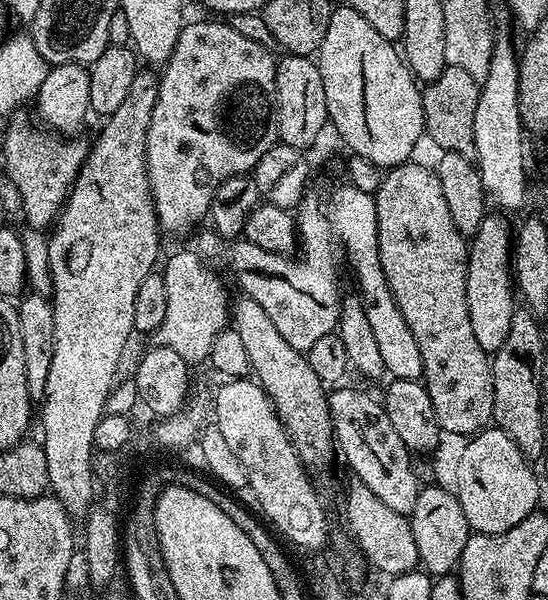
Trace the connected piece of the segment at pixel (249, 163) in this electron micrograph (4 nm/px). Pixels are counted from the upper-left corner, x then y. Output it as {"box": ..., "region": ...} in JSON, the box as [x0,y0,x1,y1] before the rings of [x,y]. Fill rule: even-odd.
{"box":[146,21,279,235],"region":[[[187,21],[172,56],[160,70],[156,108],[152,112],[152,124],[148,126],[146,171],[158,225],[165,233],[167,230],[170,234],[193,235],[203,225],[201,222],[207,221],[220,184],[230,178],[249,175],[254,166],[260,164],[260,156],[279,141],[274,104],[274,54],[255,40],[236,32],[229,21],[214,21],[218,22]]]}

